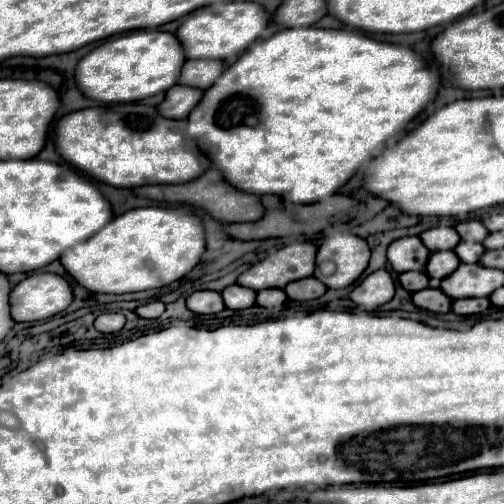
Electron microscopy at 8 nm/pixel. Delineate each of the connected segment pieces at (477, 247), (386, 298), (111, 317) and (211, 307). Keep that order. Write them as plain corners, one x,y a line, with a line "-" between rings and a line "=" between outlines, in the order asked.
460,242
456,248
454,248
456,256
460,258
460,262
466,262
466,264
472,264
472,262
478,262
480,256
486,252
482,244
474,244
474,242
=
386,270
372,272
350,292
350,300
368,312
374,312
382,304
390,302
392,296
394,296
394,282
=
112,312
112,314
100,314
100,316
96,318
94,326
96,326
96,330
98,330
98,332
112,334
112,332
118,332
118,330
122,330
124,322
126,322
126,318
124,318
122,314
118,314
118,312
=
202,290
202,292
190,294
186,300
186,306
196,314
216,314
216,312
224,310
222,296
212,290

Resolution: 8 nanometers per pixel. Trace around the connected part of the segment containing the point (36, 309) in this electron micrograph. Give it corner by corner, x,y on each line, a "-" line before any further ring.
32,274
10,290
10,316
14,322
46,320
64,312
72,302
70,284
58,274

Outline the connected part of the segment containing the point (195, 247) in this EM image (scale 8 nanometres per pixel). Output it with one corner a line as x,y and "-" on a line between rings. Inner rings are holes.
134,208
128,210
86,242
80,242
60,256
66,272
88,292
126,294
166,286
186,276
206,250
204,228
186,208

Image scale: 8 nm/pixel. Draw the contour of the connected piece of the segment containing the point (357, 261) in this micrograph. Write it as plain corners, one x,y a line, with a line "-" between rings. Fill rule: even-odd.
340,234
328,238
316,254
316,272
314,278
324,282
328,288
346,288
366,270
370,260
370,248
366,240
354,236
354,234
-
332,262
336,266
332,276
322,274
320,264

